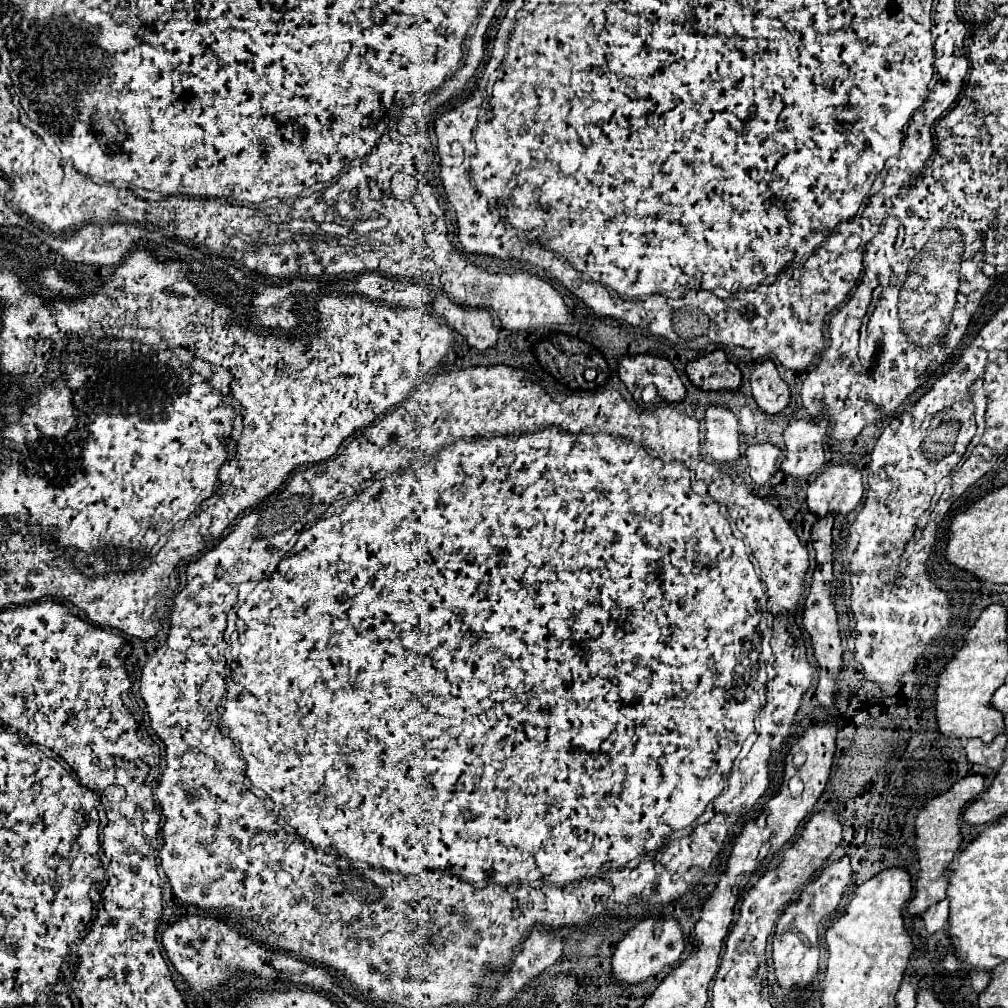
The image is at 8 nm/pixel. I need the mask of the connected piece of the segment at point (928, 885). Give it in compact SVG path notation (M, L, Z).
M967 775L959 779L947 793L931 799L931 803L919 813L917 823L915 823L915 833L917 833L917 853L919 853L919 879L915 883L915 895L907 905L907 911L911 915L921 915L925 913L931 905L939 903L941 899L947 897L947 867L951 865L951 859L959 855L959 847L963 843L961 835L961 821L963 821L963 811L967 803L971 803L981 791L985 789L985 775Z

